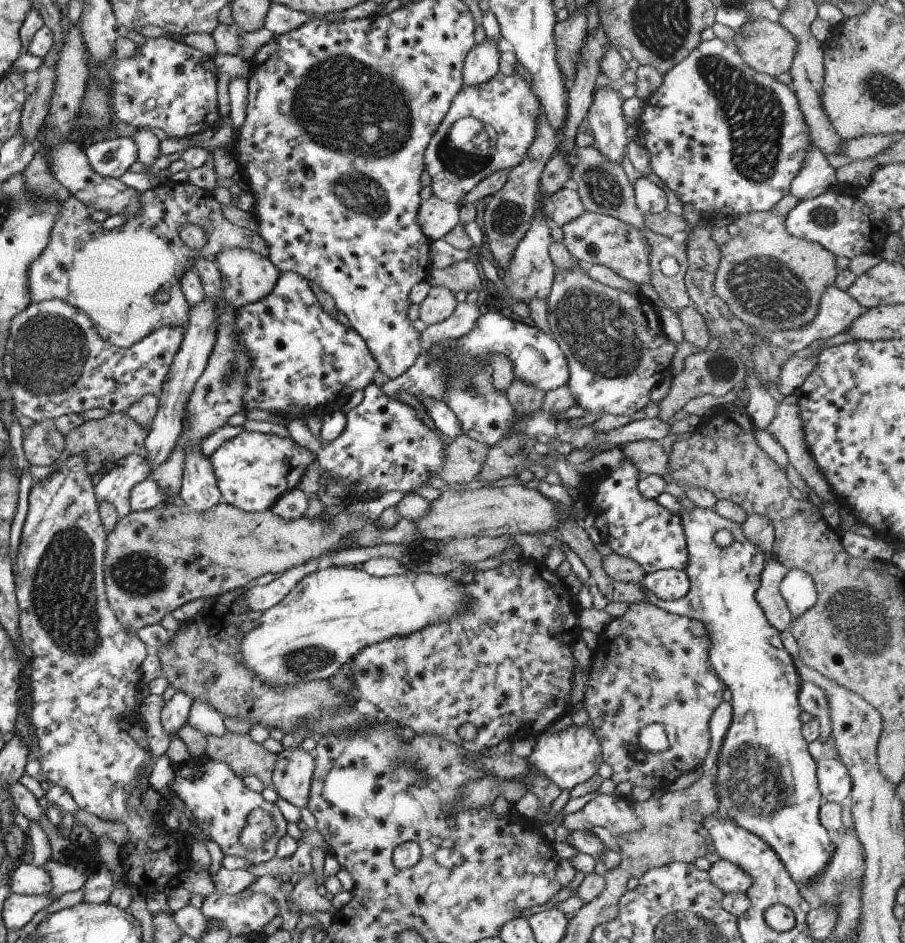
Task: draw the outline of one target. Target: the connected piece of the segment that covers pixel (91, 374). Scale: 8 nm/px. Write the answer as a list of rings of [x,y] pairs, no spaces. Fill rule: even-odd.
[[[61,300],[29,303],[9,322],[2,353],[2,378],[8,383],[15,413],[37,423],[92,408],[103,409],[107,413],[125,412],[141,396],[151,394],[158,398],[173,356],[179,349],[182,334],[181,326],[159,328],[130,348],[123,349],[104,342],[82,311]]]

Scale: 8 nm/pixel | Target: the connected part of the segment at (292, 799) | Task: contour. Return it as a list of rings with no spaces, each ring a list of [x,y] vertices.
[[[300,747],[283,748],[276,754],[271,788],[289,804],[304,808],[314,769],[312,753],[304,752]]]

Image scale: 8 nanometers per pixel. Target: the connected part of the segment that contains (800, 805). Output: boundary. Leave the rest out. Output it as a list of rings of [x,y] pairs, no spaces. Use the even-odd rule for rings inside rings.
[[[695,507],[691,512],[683,511],[679,518],[688,555],[685,569],[688,592],[681,599],[671,602],[657,599],[645,588],[643,592],[648,603],[656,608],[703,624],[710,641],[709,663],[721,683],[731,693],[729,704],[732,707],[732,718],[716,761],[716,814],[719,818],[732,819],[745,831],[761,838],[777,854],[793,883],[798,888],[807,887],[825,871],[835,845],[832,843],[831,834],[818,820],[823,799],[817,787],[816,762],[808,754],[808,745],[800,734],[802,724],[798,717],[802,709],[797,696],[801,680],[794,668],[792,657],[781,644],[780,633],[767,623],[754,598],[766,557],[757,545],[742,534],[739,524],[718,516],[713,508]],[[722,528],[729,530],[733,536],[733,542],[724,548],[717,547],[712,540],[713,534]]]

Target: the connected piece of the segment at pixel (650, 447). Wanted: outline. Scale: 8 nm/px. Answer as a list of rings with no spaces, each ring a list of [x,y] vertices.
[[[642,439],[627,443],[621,452],[623,458],[630,461],[642,476],[655,474],[661,477],[668,472],[668,456],[659,441]]]

